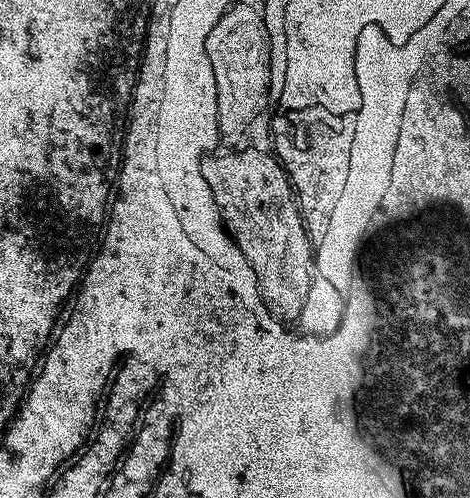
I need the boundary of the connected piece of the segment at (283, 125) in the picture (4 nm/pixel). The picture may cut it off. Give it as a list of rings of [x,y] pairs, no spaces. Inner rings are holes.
[[[315,103],[305,109],[288,109],[288,113],[273,125],[272,130],[275,134],[274,152],[291,181],[299,213],[307,227],[307,236],[317,247],[330,231],[334,214],[349,189],[349,177],[353,175],[351,162],[358,135],[356,125],[346,124],[343,113],[336,113],[322,103]]]

